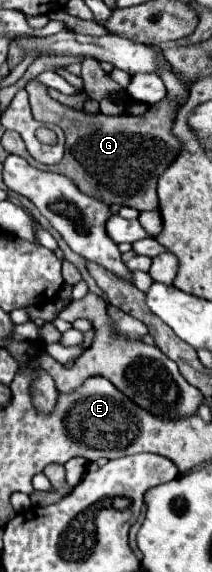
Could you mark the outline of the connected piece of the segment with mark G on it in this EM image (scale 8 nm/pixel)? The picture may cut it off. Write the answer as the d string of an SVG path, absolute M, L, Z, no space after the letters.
M31 80L25 90L29 92L33 116L39 122L53 122L53 124L61 126L61 130L65 132L63 160L57 162L55 166L35 162L35 168L47 170L47 172L59 172L59 174L71 178L79 186L79 190L85 190L85 194L91 194L103 202L109 202L111 206L133 206L137 210L157 210L159 208L157 180L167 170L167 166L175 160L175 156L181 148L179 140L175 136L171 136L171 126L173 126L175 114L181 108L175 100L171 100L167 96L155 110L147 110L145 114L139 114L139 116L105 116L105 114L89 116L89 114L83 114L81 110L67 110L63 104L55 102L47 94L47 88L43 84L39 84L35 80Z

